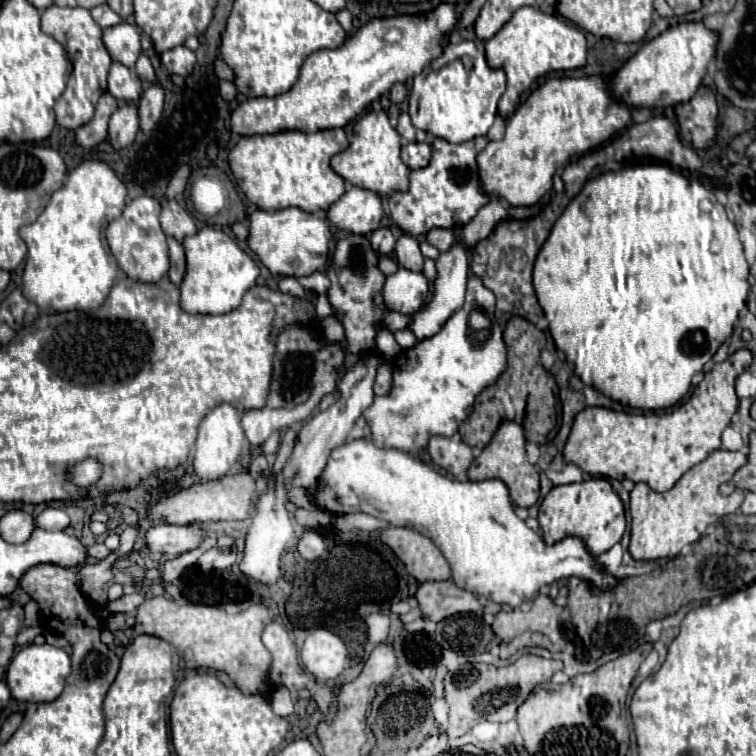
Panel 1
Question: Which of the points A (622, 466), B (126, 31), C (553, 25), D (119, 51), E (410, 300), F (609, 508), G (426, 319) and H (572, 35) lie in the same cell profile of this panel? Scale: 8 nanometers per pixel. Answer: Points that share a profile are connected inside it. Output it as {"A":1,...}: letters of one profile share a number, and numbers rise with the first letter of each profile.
{"A":1,"B":2,"C":3,"D":2,"E":4,"F":5,"G":6,"H":3}

